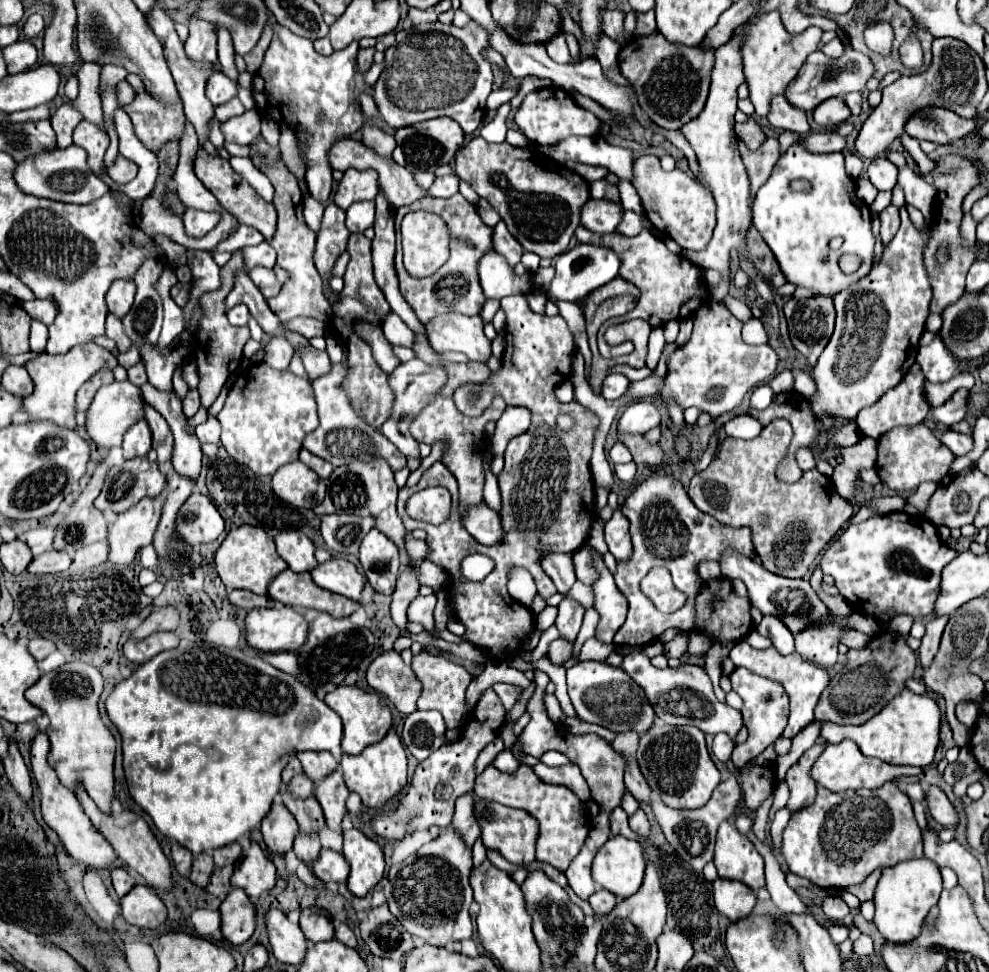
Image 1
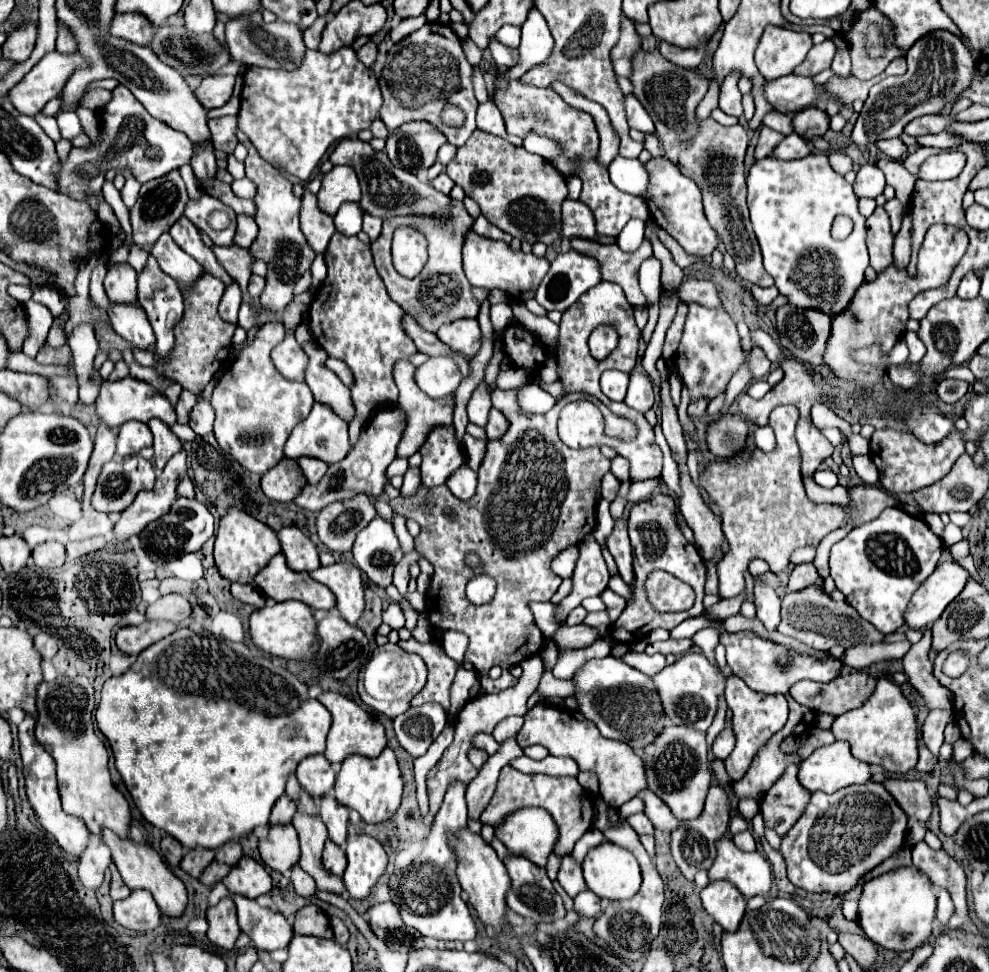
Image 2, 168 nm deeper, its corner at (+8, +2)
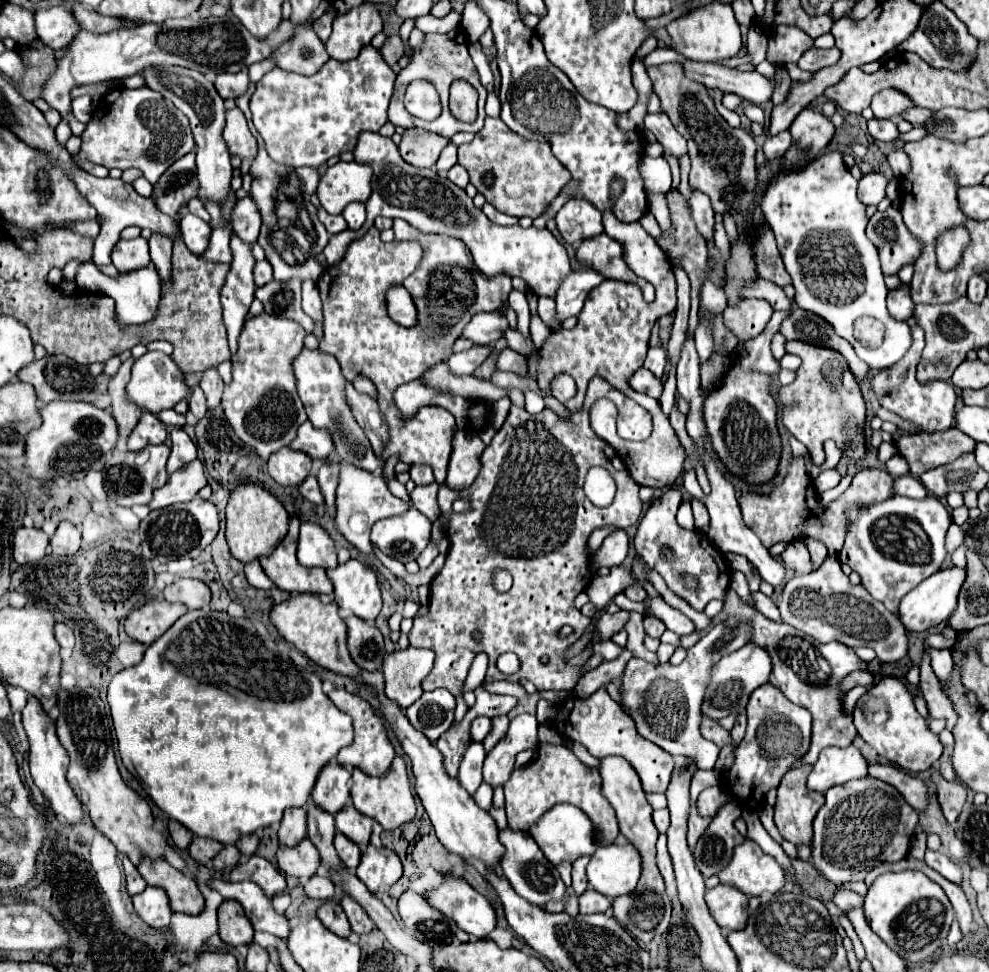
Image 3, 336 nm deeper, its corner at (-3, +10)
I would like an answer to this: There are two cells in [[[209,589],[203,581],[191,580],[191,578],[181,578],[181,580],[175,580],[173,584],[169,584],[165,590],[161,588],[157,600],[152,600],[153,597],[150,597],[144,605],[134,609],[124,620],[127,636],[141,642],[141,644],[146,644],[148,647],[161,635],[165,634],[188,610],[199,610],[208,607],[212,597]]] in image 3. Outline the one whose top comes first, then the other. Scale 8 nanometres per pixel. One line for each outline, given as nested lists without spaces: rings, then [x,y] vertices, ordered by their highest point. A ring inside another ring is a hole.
[[[181,578],[169,584],[167,588],[160,590],[160,596],[171,603],[185,605],[188,610],[199,610],[208,607],[211,601],[211,591],[201,580],[191,580],[191,578]]]
[[[157,596],[157,600],[152,600],[153,597],[147,599],[144,605],[134,609],[124,620],[127,636],[147,647],[188,611],[183,604],[167,602],[164,597]]]

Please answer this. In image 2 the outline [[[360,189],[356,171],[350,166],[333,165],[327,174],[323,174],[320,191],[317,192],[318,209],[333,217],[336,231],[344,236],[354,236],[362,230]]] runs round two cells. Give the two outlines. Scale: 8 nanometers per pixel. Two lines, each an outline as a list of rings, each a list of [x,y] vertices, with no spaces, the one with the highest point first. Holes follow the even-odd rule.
[[[333,165],[323,174],[320,191],[317,192],[318,209],[330,217],[343,203],[359,203],[361,186],[356,171],[347,165]]]
[[[343,203],[333,216],[336,231],[344,236],[357,235],[363,227],[363,211],[359,203]]]

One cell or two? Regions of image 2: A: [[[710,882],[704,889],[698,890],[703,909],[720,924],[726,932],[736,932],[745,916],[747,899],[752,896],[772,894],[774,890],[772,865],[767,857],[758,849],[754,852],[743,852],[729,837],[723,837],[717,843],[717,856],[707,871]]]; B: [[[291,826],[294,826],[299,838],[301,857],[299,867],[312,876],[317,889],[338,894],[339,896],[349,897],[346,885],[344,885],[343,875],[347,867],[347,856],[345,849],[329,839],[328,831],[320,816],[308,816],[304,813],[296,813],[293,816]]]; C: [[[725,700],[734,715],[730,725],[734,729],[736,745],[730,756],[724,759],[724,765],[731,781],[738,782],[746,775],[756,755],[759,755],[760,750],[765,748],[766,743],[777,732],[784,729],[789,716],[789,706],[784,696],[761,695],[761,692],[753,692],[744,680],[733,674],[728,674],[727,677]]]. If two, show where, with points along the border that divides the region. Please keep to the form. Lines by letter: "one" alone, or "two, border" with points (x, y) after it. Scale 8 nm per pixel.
A: two, border (710, 882), (717, 879), (726, 879), (746, 899)
B: two, border (328, 838), (324, 842), (322, 849), (322, 865), (327, 871), (342, 877)
C: one

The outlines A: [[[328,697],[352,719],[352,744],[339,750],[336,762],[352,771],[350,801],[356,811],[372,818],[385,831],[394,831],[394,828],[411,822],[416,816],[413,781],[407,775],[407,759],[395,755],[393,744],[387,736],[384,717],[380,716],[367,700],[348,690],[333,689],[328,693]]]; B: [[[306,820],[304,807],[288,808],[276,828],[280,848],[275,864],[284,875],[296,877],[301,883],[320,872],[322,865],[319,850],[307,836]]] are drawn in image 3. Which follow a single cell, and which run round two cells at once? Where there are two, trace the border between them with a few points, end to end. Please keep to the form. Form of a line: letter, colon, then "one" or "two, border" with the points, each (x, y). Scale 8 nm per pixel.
A: two, border (395, 755), (387, 769), (380, 775), (369, 775), (359, 768), (351, 770)
B: two, border (307, 837), (301, 839), (293, 846), (280, 847)

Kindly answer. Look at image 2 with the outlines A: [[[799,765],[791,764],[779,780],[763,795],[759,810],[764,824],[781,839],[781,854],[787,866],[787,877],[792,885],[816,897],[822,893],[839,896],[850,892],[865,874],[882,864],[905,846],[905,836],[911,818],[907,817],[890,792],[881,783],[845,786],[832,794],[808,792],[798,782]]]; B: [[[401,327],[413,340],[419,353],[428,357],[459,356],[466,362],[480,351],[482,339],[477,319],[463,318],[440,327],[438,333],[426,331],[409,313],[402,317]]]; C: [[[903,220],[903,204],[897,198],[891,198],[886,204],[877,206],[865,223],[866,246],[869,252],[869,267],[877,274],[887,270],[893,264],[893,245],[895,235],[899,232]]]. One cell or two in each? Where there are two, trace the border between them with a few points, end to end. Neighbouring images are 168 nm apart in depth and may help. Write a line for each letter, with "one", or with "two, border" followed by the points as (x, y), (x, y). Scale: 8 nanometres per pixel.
A: two, border (811, 793), (807, 806), (783, 837)
B: two, border (437, 333), (437, 336), (447, 345), (466, 353), (471, 358)
C: two, border (883, 206), (890, 222), (890, 231), (894, 235)

